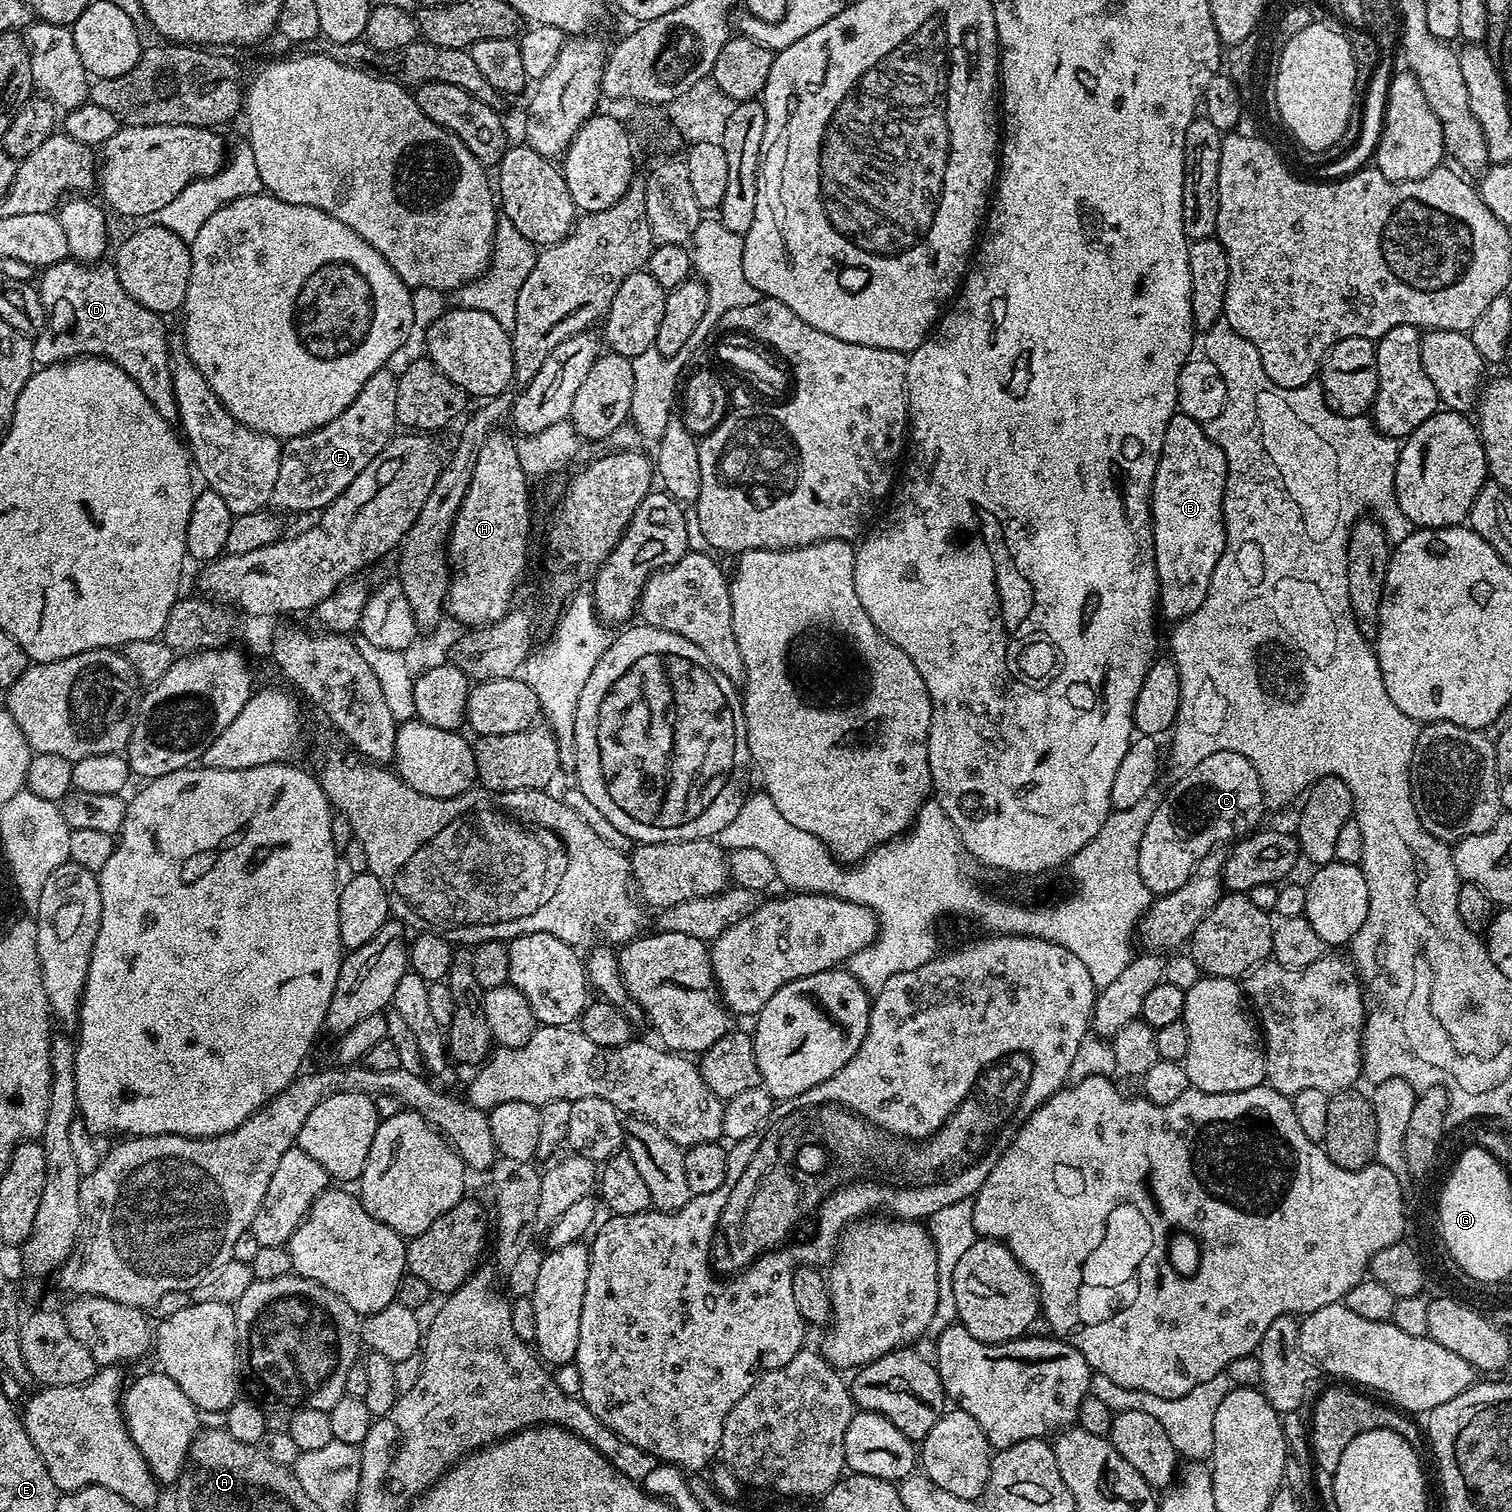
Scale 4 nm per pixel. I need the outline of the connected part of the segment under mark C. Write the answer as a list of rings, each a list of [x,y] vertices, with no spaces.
[[[1210,754],[1210,758],[1202,758],[1202,762],[1194,766],[1194,770],[1183,773],[1177,780],[1180,781],[1172,789],[1164,792],[1164,801],[1158,806],[1158,810],[1154,810],[1154,818],[1150,818],[1138,850],[1138,874],[1142,874],[1142,882],[1157,897],[1182,887],[1192,877],[1192,871],[1203,856],[1217,846],[1224,846],[1220,844],[1227,845],[1237,838],[1249,835],[1266,813],[1264,788],[1254,766],[1249,760],[1242,758],[1242,754]]]

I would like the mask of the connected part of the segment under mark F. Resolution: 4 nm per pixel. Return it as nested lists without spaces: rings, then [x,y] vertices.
[[[387,366],[380,368],[362,386],[358,398],[342,410],[330,422],[326,422],[321,428],[315,428],[312,432],[305,432],[303,436],[289,436],[283,441],[280,450],[280,461],[278,462],[278,482],[274,482],[272,491],[271,507],[276,510],[285,508],[288,512],[313,512],[319,513],[366,470],[366,466],[378,453],[392,441],[394,433],[398,428],[396,419],[396,407],[398,406],[398,376],[391,372]]]

